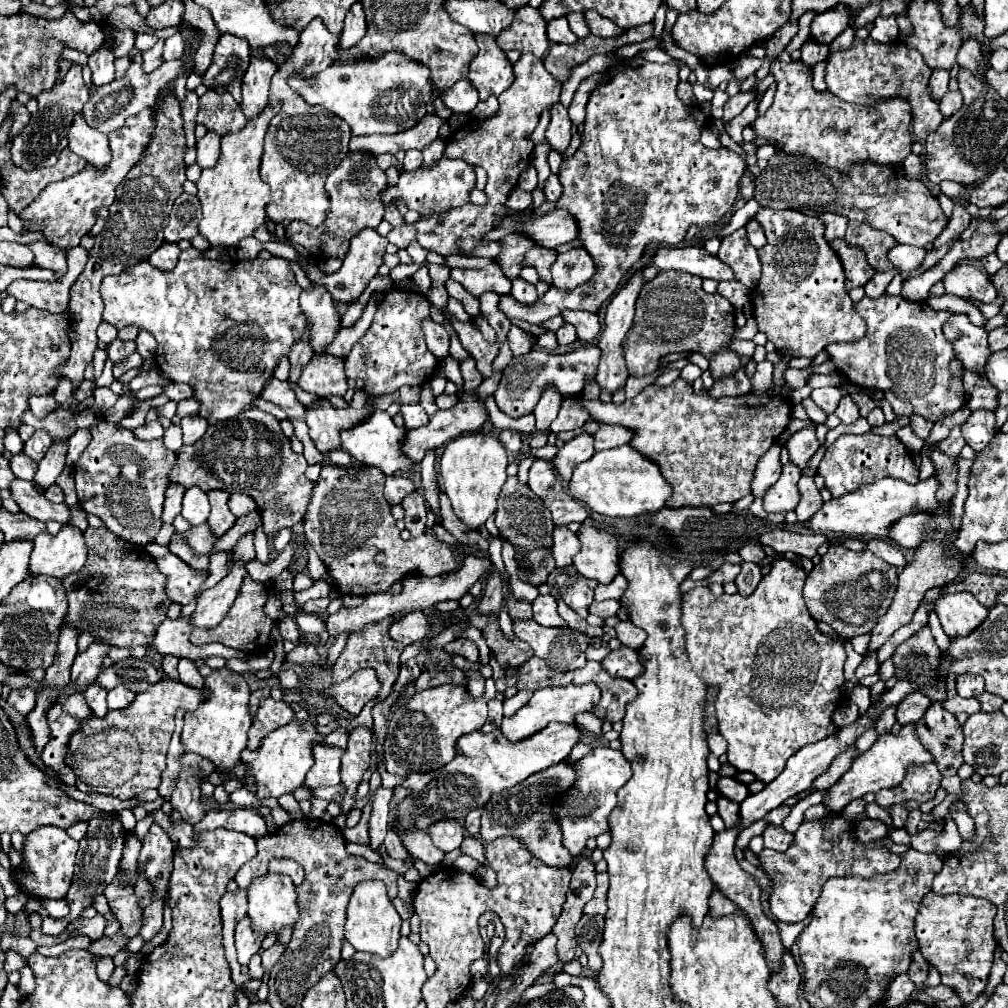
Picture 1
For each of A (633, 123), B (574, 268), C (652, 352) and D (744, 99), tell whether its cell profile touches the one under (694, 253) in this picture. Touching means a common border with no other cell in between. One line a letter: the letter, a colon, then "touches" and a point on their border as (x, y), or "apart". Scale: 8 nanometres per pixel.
A: touches (669, 247)
B: apart
C: touches (683, 271)
D: apart

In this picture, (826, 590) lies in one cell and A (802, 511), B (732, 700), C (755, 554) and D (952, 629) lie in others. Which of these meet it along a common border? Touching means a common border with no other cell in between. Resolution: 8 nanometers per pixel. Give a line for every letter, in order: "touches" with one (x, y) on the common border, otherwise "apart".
A: apart
B: touches (804, 599)
C: apart
D: apart

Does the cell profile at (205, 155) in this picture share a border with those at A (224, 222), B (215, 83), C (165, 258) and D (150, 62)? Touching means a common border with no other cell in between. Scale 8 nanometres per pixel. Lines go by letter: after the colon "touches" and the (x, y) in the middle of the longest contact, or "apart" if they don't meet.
A: touches (218, 155)
B: apart
C: apart
D: apart

